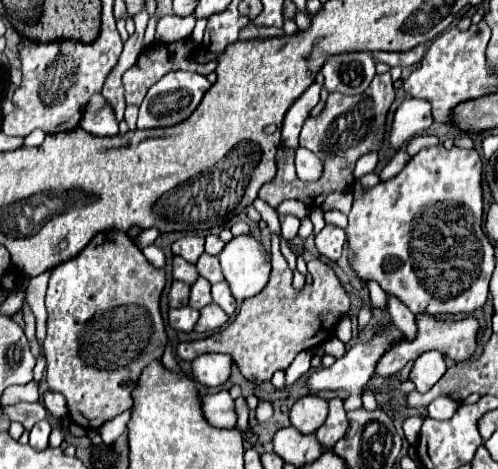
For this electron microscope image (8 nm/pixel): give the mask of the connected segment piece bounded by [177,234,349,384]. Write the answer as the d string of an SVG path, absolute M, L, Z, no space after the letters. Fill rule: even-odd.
M271 234L271 276L267 286L259 292L259 314L237 314L237 318L223 330L221 334L213 334L205 340L195 340L195 342L181 342L177 346L177 356L181 360L193 360L199 354L205 352L227 352L241 374L259 384L259 382L269 382L275 370L287 370L293 358L301 350L309 350L325 342L331 332L323 328L321 314L329 316L341 316L343 312L349 310L349 296L345 294L339 278L335 276L333 268L321 260L317 260L317 276L311 286L305 286L301 292L293 290L291 286L291 270L287 266L287 260L283 258L279 250L279 236ZM281 306L297 306L289 310L275 310Z

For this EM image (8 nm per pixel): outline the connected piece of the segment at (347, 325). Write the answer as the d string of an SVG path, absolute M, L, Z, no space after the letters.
M341 319L336 326L335 335L345 344L349 342L352 336L351 320Z

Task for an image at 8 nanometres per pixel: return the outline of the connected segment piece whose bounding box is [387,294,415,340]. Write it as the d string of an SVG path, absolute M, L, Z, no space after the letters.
M387 294L387 314L391 316L393 326L399 328L399 330L403 330L406 337L409 340L413 340L415 337L415 320L413 320L415 314L411 314L409 308L401 300L393 298L391 294Z

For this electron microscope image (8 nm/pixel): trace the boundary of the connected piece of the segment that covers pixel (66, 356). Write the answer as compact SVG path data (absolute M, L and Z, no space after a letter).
M99 232L81 254L51 270L45 296L47 336L43 352L47 360L45 380L53 392L67 398L69 414L85 430L97 430L107 420L133 406L133 388L141 372L155 360L161 360L167 334L159 312L159 296L165 286L165 270L147 262L143 252L125 232Z

